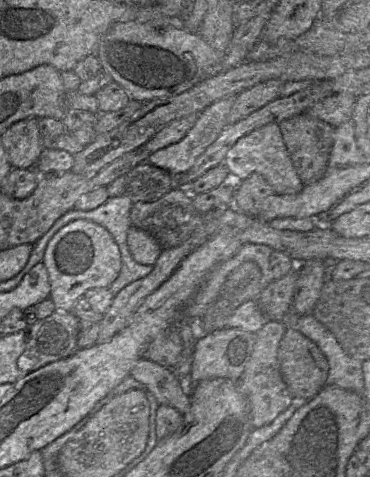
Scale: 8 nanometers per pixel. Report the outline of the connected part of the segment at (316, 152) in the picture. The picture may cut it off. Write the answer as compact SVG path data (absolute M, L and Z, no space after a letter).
M308 114L294 116L279 125L288 154L299 178L305 184L316 182L322 178L334 142L335 127Z

